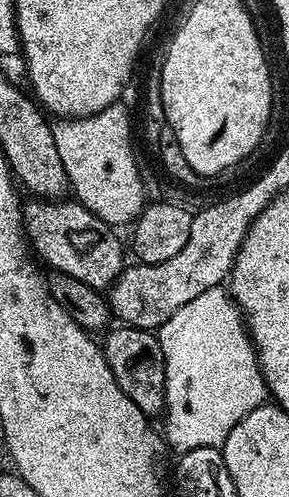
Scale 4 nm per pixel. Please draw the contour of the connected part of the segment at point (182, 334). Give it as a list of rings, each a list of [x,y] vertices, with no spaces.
[[[224,287],[212,288],[199,294],[199,298],[191,298],[187,306],[179,306],[179,310],[161,324],[156,338],[161,343],[165,360],[164,443],[168,447],[170,444],[177,454],[196,448],[221,448],[227,434],[235,430],[239,421],[267,400],[265,379],[257,364],[257,351],[253,349],[241,309]]]

